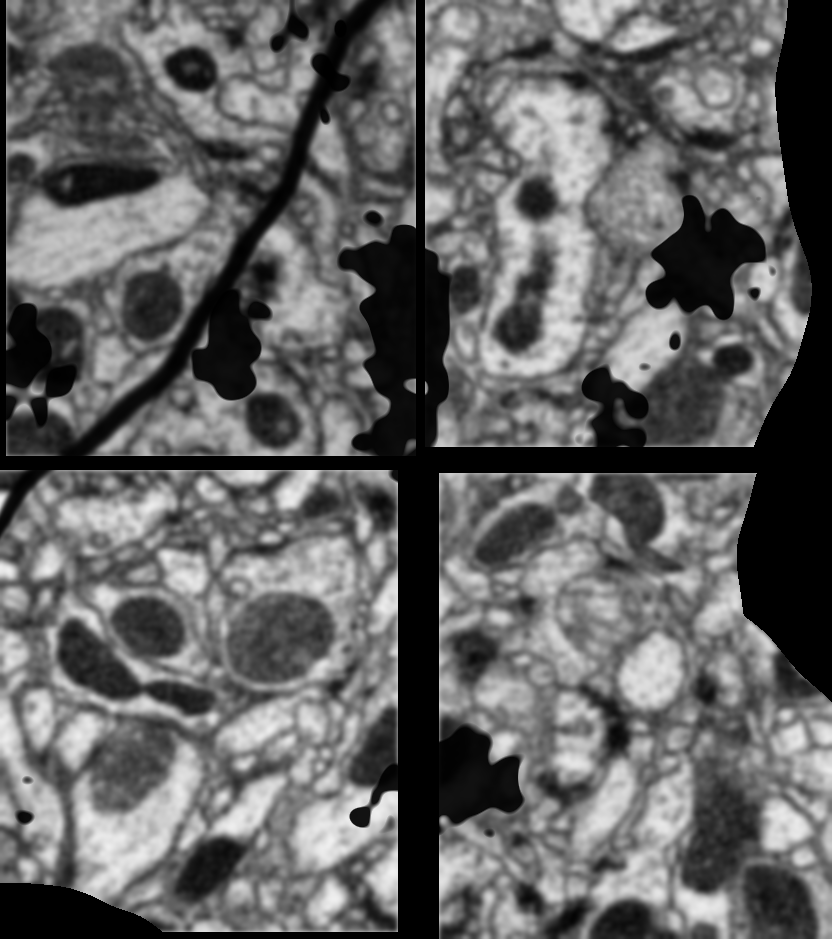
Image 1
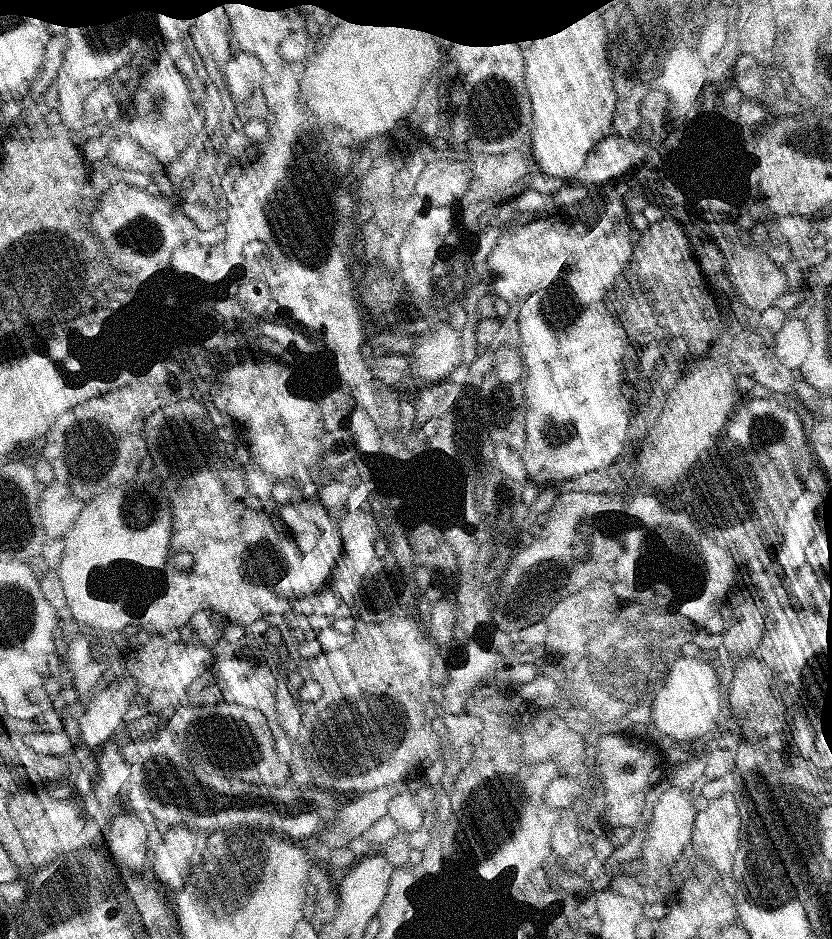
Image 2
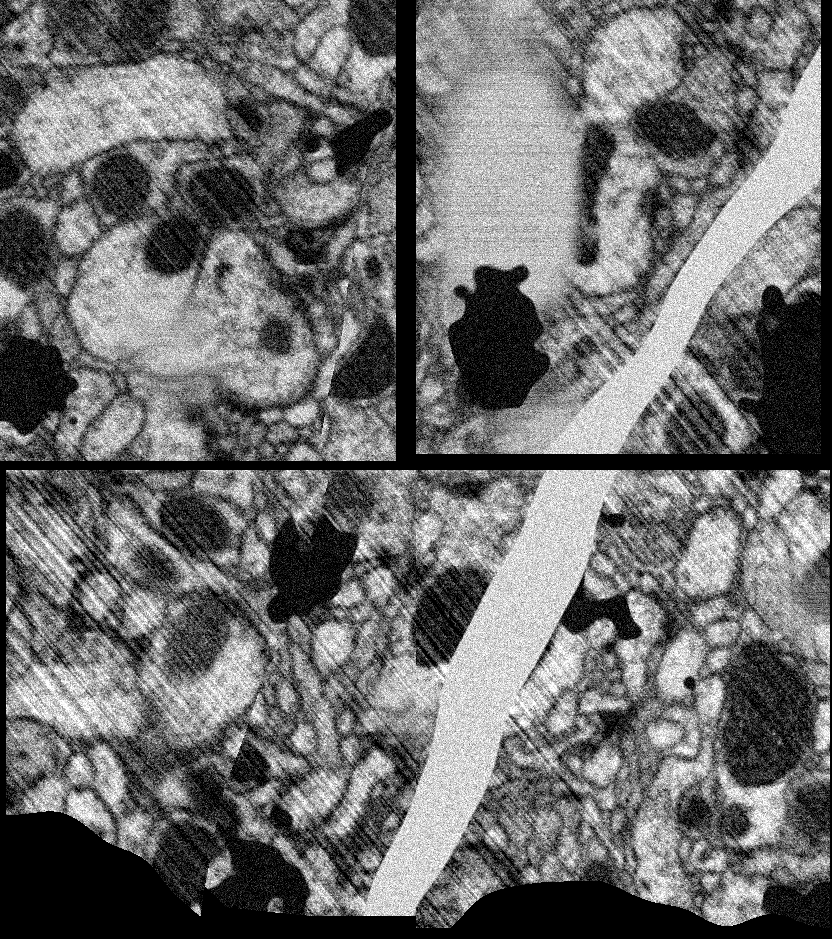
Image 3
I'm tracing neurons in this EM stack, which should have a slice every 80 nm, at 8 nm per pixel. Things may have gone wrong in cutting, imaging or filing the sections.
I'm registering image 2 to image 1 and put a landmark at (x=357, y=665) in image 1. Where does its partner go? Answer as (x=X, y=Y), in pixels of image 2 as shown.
(x=440, y=747)

